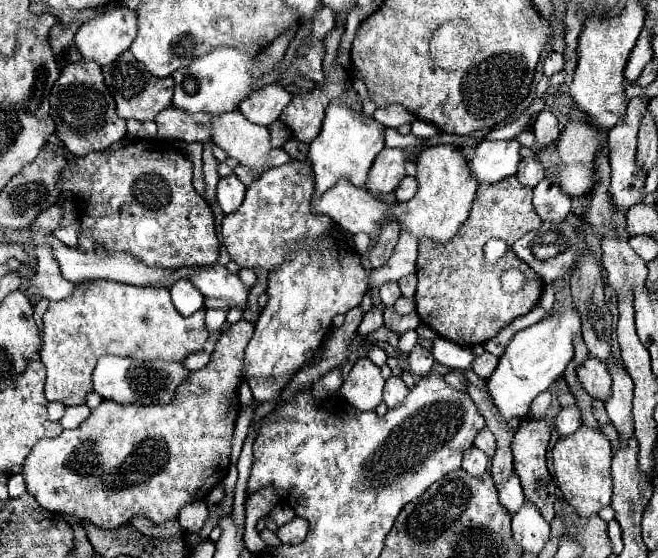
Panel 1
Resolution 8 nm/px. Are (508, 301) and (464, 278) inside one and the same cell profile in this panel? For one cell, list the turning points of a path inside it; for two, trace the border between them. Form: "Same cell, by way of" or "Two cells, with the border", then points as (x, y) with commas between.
Same cell, by way of (485, 293)

